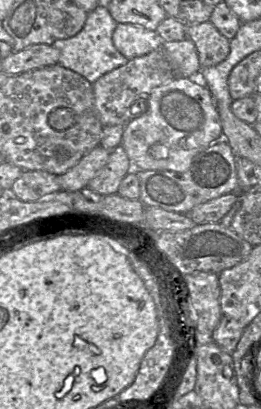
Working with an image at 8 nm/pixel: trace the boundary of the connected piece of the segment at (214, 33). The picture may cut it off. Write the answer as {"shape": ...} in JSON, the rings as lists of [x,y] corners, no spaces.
{"shape":[[[211,21],[188,24],[187,37],[195,44],[202,68],[220,64],[230,53],[230,40]]]}

